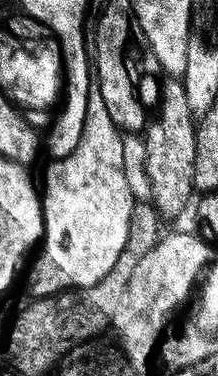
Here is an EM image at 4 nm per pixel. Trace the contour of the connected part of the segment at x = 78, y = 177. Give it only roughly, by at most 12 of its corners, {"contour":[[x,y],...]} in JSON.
{"contour":[[91,92],[49,162],[35,298],[100,283],[136,217],[123,130]]}

